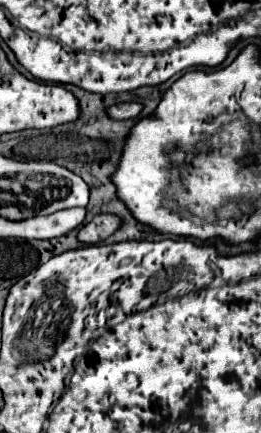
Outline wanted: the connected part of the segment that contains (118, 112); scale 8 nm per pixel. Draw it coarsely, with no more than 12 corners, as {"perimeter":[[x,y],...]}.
{"perimeter":[[123,102],[107,108],[107,116],[115,120],[135,118],[141,104]]}

